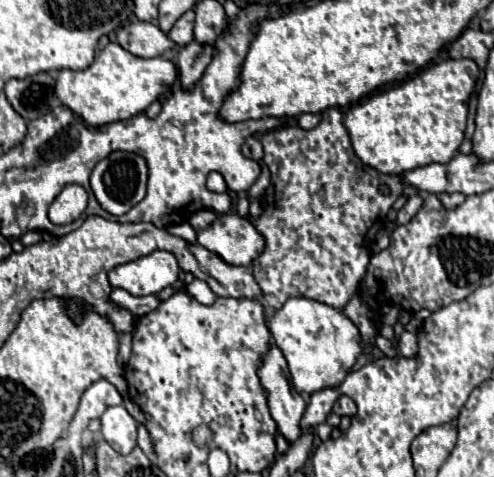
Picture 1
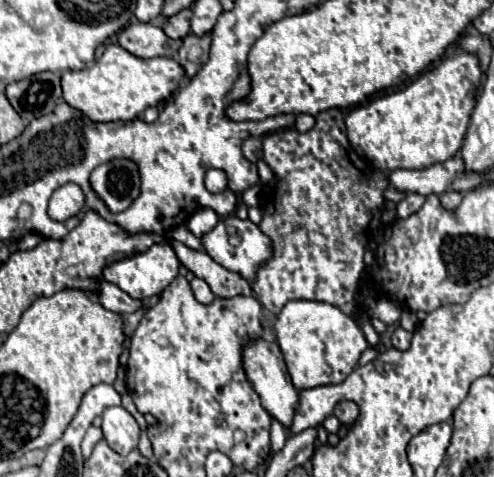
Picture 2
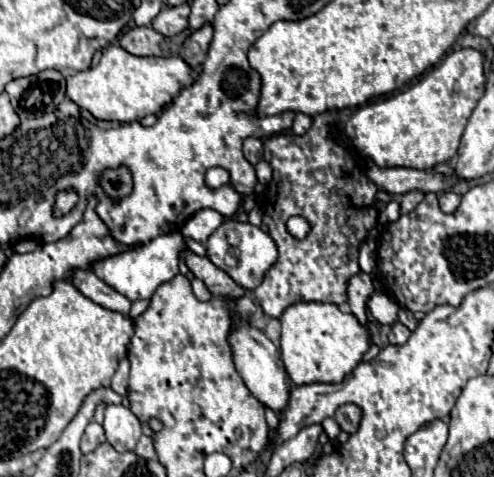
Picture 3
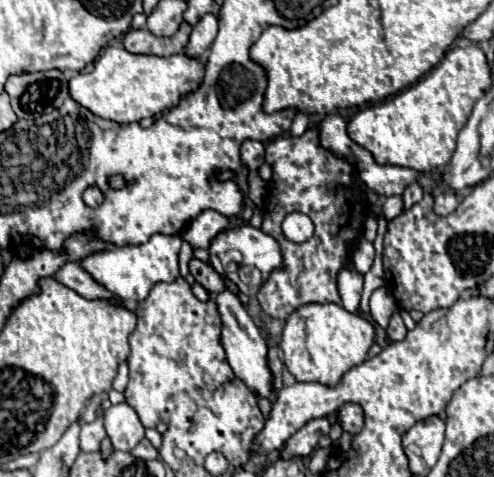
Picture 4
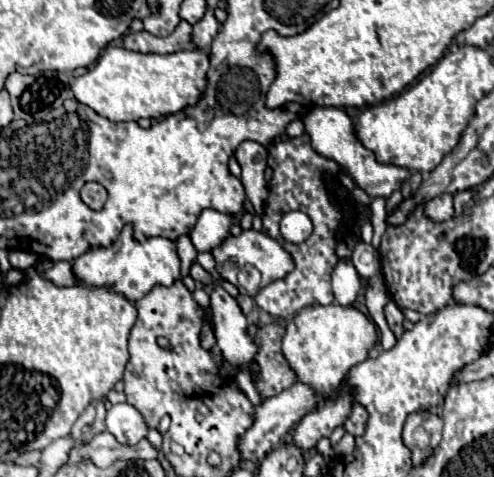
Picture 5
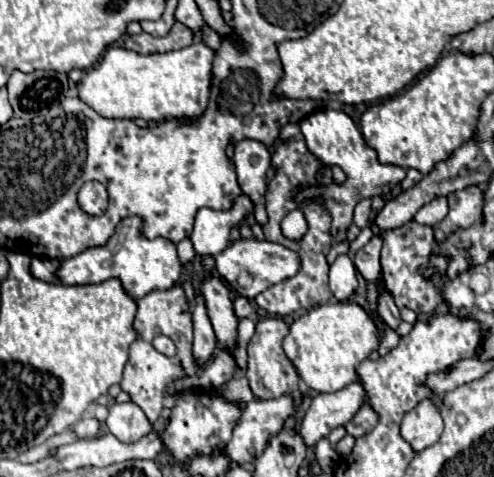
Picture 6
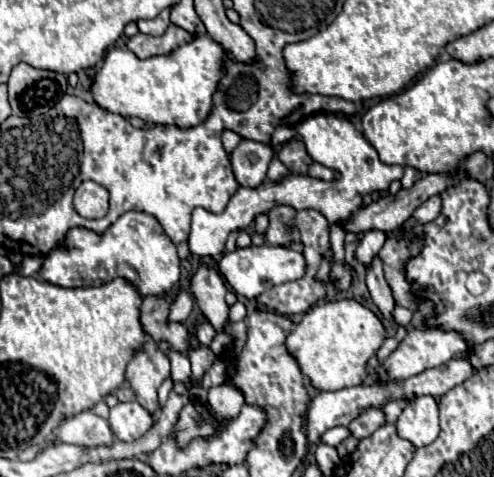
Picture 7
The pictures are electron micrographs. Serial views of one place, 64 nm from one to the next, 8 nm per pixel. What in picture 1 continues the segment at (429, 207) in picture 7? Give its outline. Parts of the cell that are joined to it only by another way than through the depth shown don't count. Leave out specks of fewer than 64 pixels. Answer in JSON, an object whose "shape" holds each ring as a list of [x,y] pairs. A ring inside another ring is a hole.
{"shape":[[[440,194],[438,198],[444,204],[444,208],[456,208],[456,206],[460,206],[466,200],[464,194]]]}

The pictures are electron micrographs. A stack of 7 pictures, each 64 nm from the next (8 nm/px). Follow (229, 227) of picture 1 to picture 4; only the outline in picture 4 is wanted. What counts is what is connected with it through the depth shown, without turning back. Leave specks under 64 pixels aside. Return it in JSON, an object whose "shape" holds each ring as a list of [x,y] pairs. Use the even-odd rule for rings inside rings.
{"shape":[[[242,224],[242,226],[238,226],[238,228],[226,228],[224,232],[220,232],[220,234],[212,240],[208,252],[210,252],[210,264],[212,264],[212,268],[214,268],[216,272],[220,272],[224,278],[232,280],[232,282],[240,288],[242,294],[248,294],[250,288],[240,282],[240,276],[238,276],[238,268],[240,268],[240,266],[254,266],[254,268],[258,268],[258,270],[262,272],[262,280],[266,280],[272,270],[276,270],[276,268],[282,266],[282,252],[280,252],[278,242],[276,242],[272,236],[268,236],[266,232],[262,232],[260,228],[254,228],[254,226],[250,226],[250,224]],[[232,252],[238,252],[238,256],[236,256],[236,258],[230,258]],[[228,254],[230,254],[230,256],[228,256]],[[226,258],[228,258],[228,260],[226,260]]]}

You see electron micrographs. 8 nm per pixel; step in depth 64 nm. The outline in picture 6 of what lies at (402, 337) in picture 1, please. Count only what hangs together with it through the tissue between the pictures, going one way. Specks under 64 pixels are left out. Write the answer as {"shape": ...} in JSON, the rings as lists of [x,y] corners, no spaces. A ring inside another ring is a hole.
{"shape":[[[386,290],[382,292],[382,296],[380,296],[380,300],[378,300],[378,312],[380,312],[382,320],[384,320],[392,330],[396,330],[398,324],[402,322],[400,310],[398,310],[398,306],[394,304],[392,296],[390,296]]]}

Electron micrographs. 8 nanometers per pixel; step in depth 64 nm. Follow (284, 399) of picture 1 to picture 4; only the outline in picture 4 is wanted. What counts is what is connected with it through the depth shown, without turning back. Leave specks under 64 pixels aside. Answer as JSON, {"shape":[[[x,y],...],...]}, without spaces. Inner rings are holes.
{"shape":[[[224,290],[216,296],[218,312],[222,316],[222,344],[226,350],[226,358],[234,370],[234,374],[258,396],[268,398],[270,402],[276,400],[274,388],[272,388],[272,370],[268,368],[268,340],[260,332],[260,328],[252,322],[246,308],[242,306],[240,298],[232,294],[230,290]]]}

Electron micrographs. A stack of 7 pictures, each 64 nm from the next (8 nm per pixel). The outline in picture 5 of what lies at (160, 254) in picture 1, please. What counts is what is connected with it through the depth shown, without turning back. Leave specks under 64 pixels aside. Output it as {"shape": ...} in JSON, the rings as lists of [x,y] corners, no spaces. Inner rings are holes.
{"shape":[[[126,226],[120,234],[120,238],[108,246],[108,248],[92,248],[84,252],[82,256],[72,262],[74,274],[86,284],[94,288],[108,288],[120,296],[124,296],[130,302],[136,302],[144,298],[152,286],[164,284],[170,286],[180,278],[180,260],[176,254],[176,244],[174,240],[168,238],[148,238],[146,242],[136,242],[132,238],[132,228]]]}

